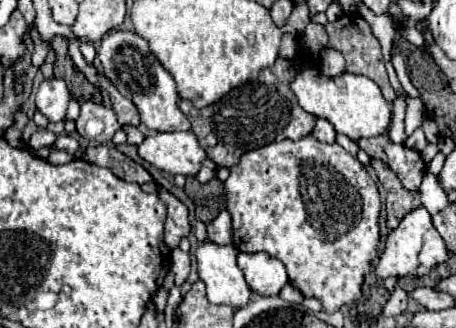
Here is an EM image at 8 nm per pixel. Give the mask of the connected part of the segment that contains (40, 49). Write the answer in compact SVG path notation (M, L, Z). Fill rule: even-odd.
M32 29L30 31L30 35L32 35L32 39L34 39L34 51L32 51L32 65L36 65L36 67L40 67L42 63L44 63L44 59L46 59L46 53L48 53L48 43L44 43L40 37L38 37L38 33Z

